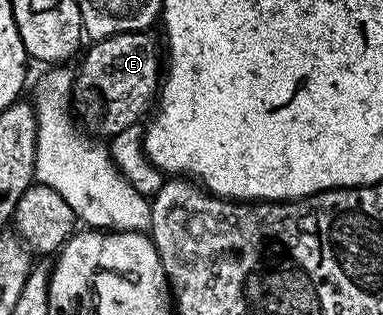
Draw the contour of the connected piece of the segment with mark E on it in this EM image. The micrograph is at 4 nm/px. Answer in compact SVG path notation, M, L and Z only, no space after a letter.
M125 31L91 42L91 47L85 48L86 56L76 67L72 107L91 136L113 137L124 133L124 129L139 122L146 110L151 110L164 78L164 51L159 36L157 39L150 34L154 33Z

